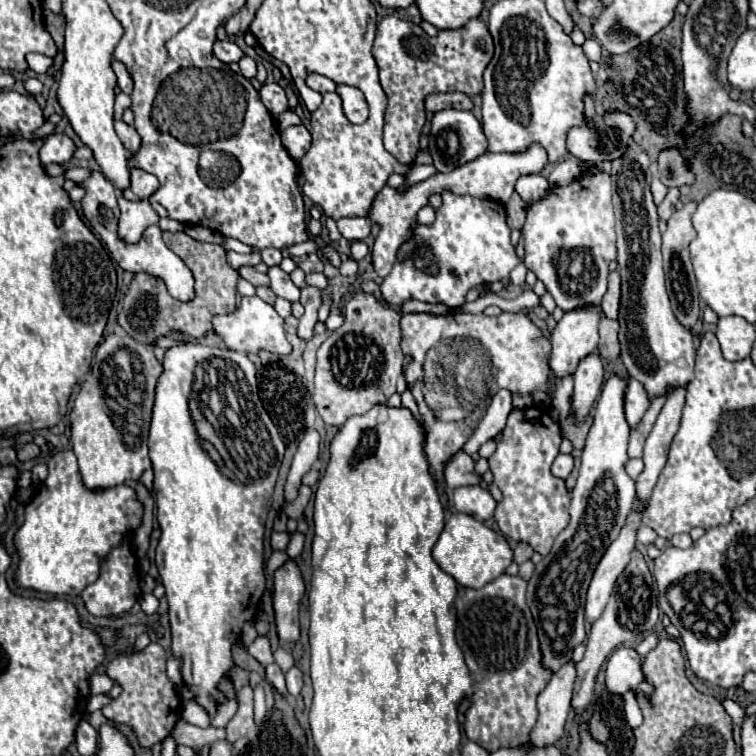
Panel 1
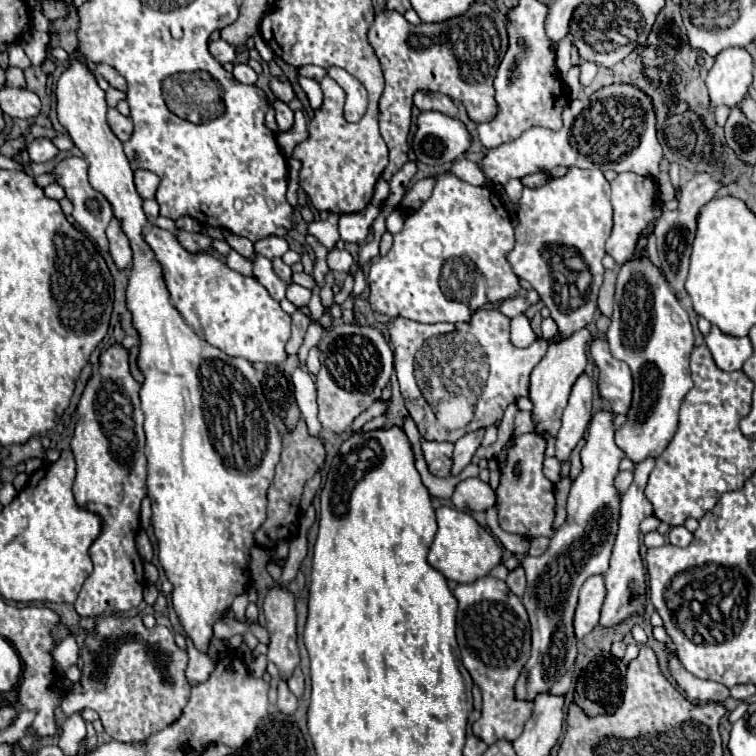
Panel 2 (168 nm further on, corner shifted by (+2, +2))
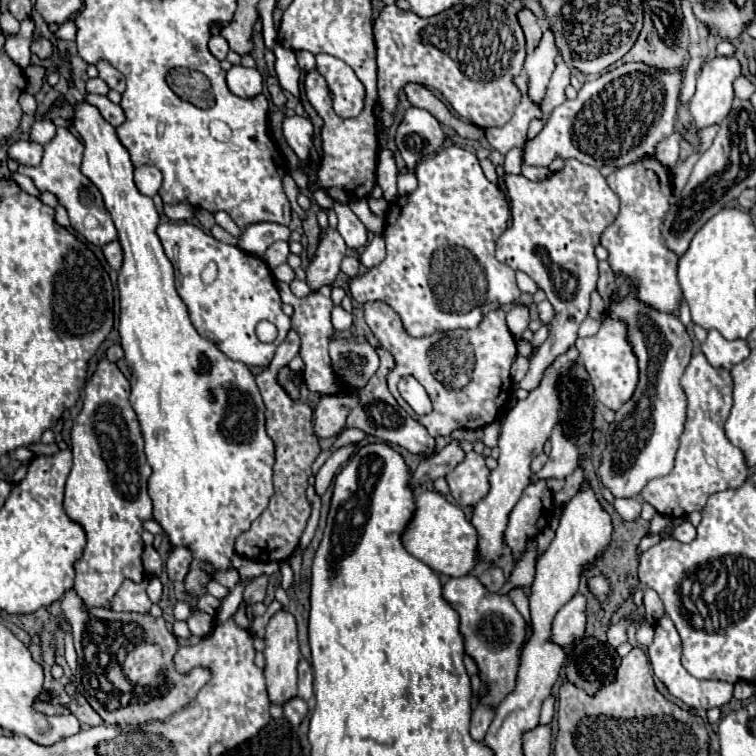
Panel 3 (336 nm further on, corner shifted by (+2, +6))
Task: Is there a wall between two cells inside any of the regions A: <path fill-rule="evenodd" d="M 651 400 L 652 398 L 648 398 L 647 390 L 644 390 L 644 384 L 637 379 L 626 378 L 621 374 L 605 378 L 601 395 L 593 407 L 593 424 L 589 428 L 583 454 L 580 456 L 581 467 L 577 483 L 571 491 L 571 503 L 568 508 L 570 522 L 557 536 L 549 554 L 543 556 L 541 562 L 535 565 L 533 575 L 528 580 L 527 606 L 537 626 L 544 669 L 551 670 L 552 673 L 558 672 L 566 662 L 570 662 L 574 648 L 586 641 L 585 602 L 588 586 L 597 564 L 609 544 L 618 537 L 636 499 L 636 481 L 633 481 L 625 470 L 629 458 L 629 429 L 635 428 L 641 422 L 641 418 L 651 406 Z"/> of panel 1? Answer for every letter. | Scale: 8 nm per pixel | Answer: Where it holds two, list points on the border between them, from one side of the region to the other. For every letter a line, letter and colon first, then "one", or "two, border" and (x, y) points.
A: two, border (628, 378), (627, 387), (623, 395), (623, 412), (626, 422), (630, 427)

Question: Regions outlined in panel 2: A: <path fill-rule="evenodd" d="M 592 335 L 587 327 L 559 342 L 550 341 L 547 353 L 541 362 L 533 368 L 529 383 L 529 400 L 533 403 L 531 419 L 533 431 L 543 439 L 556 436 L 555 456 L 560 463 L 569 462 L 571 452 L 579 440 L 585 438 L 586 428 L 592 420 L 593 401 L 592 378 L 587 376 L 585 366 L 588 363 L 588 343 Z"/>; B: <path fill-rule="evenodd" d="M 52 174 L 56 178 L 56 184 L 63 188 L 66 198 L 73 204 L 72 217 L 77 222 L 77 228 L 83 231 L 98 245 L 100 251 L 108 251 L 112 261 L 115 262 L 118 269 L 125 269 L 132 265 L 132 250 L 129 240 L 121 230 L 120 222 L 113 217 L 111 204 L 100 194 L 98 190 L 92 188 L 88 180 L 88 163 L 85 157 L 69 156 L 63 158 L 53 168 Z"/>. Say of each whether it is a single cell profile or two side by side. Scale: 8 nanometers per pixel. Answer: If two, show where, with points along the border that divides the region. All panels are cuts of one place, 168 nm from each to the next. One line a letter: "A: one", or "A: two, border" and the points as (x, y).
A: two, border (583, 372), (570, 389), (567, 402), (562, 409), (560, 425), (556, 435)
B: two, border (112, 216), (105, 229), (109, 245), (108, 250)

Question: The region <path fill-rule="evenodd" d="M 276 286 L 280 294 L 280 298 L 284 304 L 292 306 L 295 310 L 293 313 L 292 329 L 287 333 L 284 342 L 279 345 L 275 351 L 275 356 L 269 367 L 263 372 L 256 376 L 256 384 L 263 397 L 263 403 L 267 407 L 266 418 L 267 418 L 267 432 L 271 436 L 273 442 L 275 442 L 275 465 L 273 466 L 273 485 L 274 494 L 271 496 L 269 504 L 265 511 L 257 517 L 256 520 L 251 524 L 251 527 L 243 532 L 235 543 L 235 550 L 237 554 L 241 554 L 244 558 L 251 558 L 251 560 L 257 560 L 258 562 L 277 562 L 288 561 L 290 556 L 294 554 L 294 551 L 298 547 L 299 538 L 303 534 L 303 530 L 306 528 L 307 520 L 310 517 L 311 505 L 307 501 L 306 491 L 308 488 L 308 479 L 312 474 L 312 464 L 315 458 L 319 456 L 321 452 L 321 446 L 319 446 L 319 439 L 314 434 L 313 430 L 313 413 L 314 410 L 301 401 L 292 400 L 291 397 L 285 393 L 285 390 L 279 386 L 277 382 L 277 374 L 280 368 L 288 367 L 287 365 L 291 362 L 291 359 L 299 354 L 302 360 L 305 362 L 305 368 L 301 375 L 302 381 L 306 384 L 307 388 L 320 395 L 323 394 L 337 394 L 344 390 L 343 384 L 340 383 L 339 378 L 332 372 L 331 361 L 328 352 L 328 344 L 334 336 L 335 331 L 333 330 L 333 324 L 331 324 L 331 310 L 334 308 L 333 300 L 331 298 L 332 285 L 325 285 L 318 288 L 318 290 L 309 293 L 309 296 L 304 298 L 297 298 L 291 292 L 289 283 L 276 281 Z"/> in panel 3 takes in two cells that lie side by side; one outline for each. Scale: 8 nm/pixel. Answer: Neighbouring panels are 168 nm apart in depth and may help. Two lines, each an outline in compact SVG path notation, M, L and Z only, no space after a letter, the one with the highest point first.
M276 281L276 286L282 302L292 306L295 310L291 320L292 329L295 329L299 333L299 337L301 337L301 349L298 354L305 362L305 368L301 375L302 381L309 390L320 395L342 392L342 390L344 390L343 384L340 383L339 378L332 372L328 352L328 344L335 334L333 324L331 324L331 310L334 308L333 300L331 298L332 285L321 286L321 288L312 291L309 293L309 296L304 298L295 297L293 292L291 292L289 283Z
M290 329L284 342L275 351L275 356L269 367L256 376L256 384L267 407L267 432L275 442L275 465L273 466L274 494L271 496L265 511L257 517L251 527L243 532L235 543L237 554L258 562L288 561L298 547L299 538L306 528L310 517L311 505L307 501L306 491L308 479L312 474L312 464L321 452L319 439L313 430L314 410L301 401L292 400L277 382L280 368L288 367L291 359L301 349L301 337L295 329Z

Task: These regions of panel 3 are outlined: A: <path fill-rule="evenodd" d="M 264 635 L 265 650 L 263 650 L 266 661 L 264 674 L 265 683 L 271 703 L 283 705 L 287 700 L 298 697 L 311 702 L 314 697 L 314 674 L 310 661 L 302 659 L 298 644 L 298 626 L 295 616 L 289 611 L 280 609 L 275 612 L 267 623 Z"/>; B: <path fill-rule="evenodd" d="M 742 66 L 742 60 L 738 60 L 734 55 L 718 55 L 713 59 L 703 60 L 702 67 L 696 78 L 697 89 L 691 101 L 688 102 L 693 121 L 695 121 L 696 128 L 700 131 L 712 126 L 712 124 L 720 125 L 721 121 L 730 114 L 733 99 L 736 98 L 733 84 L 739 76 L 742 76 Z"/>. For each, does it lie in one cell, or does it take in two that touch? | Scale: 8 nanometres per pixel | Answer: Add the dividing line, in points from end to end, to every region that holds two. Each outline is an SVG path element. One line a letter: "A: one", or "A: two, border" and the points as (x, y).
A: two, border (301, 658), (297, 665), (297, 696)
B: one

